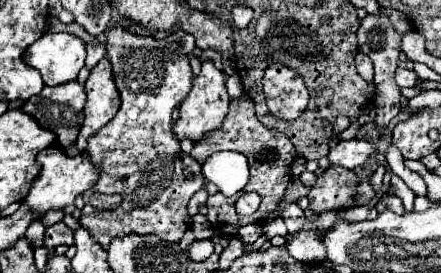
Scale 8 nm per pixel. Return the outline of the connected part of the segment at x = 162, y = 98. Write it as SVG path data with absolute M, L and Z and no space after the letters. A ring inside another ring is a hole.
M120 24L112 26L106 32L106 58L112 64L114 82L120 92L120 110L106 126L102 126L96 134L88 138L88 152L92 164L98 168L98 182L92 184L92 188L82 194L86 204L80 216L80 224L86 226L104 248L110 244L114 236L126 236L130 232L156 234L166 242L178 242L186 232L186 228L190 226L190 214L186 206L192 194L204 186L206 178L202 176L202 166L192 156L180 150L180 140L172 132L172 112L186 98L192 84L188 56L178 52L180 46L182 42L162 42L156 40L154 36L132 34ZM94 192L122 194L126 198L114 210L98 210L88 202Z

